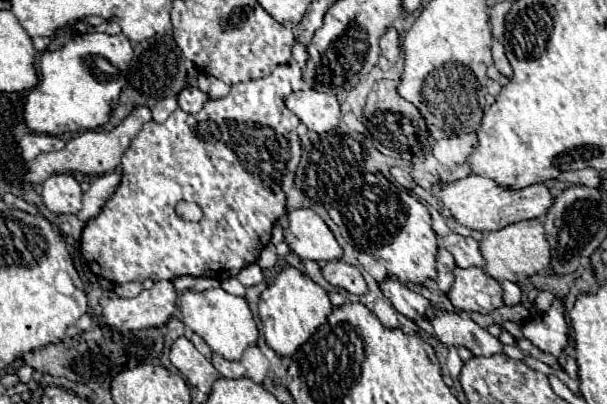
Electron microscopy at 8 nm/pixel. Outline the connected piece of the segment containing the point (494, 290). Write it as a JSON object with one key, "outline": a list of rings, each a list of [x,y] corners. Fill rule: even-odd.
{"outline":[[[455,268],[455,284],[449,290],[449,300],[463,312],[489,314],[489,310],[503,306],[501,284],[487,276],[483,268]]]}

